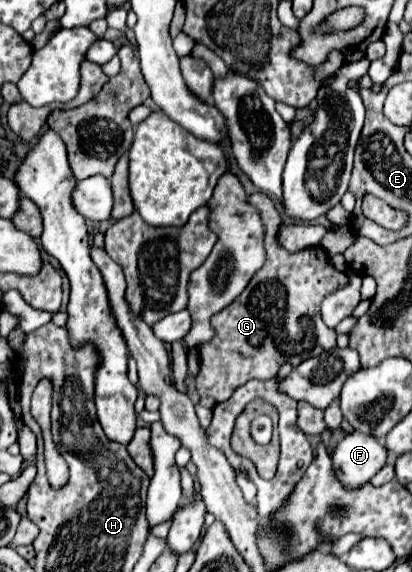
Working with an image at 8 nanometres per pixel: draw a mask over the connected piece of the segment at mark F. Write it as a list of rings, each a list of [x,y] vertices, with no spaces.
[[[362,431],[346,435],[332,455],[336,475],[348,489],[370,481],[386,465],[386,459],[388,449],[374,435]]]

